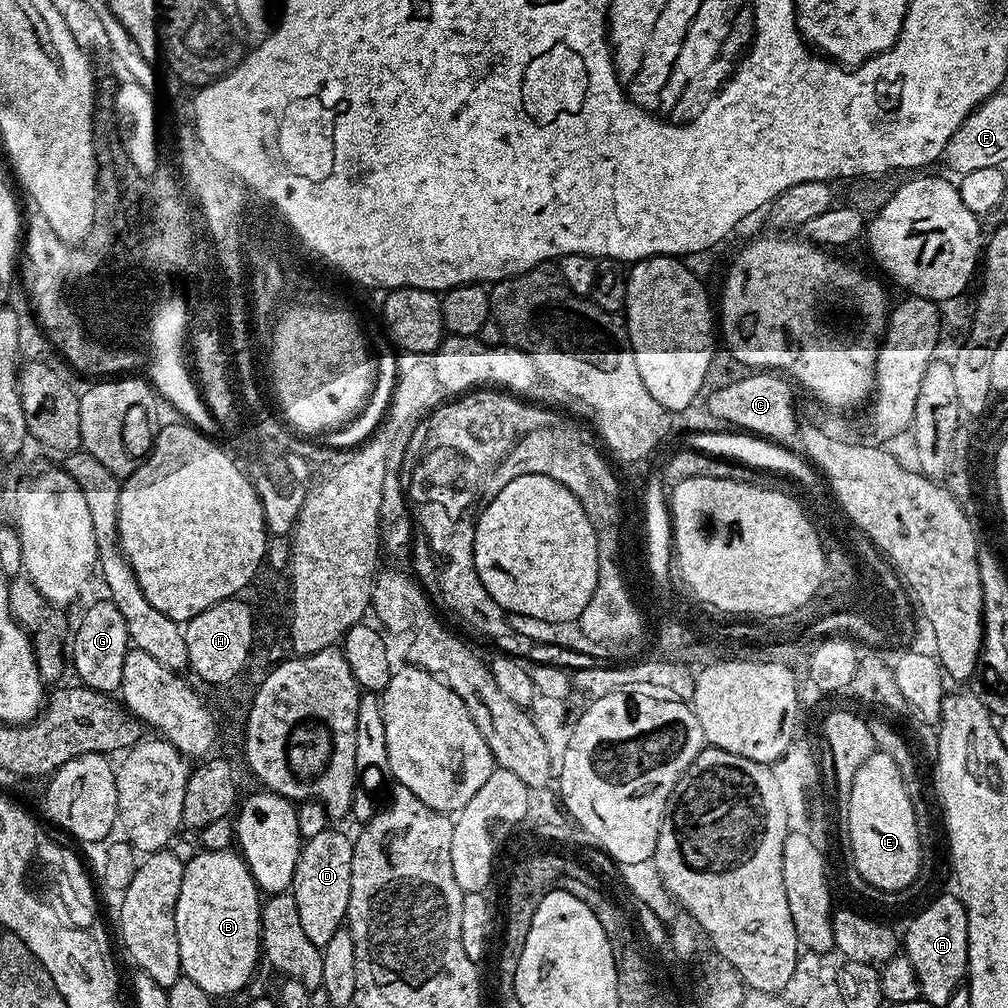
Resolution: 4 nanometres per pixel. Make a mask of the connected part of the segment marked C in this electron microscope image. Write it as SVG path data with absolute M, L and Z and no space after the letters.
M756 370L751 374L741 375L738 380L731 380L726 386L712 388L708 396L708 408L720 420L725 420L725 425L736 430L743 430L745 433L753 433L759 437L765 437L771 441L788 442L788 439L795 437L798 432L796 424L796 400L792 397L792 388L784 380L783 375L772 370Z

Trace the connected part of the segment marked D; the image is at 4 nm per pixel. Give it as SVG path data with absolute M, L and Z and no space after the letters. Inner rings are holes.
M329 826L315 838L303 843L291 892L298 905L298 916L302 930L310 942L324 948L334 934L342 928L347 919L350 896L350 870L353 866L353 846L351 835Z

